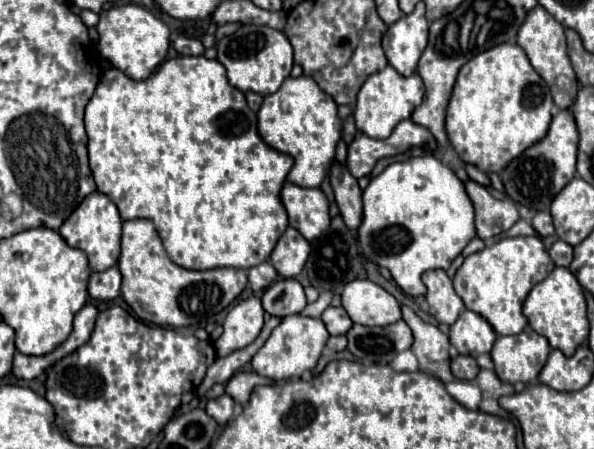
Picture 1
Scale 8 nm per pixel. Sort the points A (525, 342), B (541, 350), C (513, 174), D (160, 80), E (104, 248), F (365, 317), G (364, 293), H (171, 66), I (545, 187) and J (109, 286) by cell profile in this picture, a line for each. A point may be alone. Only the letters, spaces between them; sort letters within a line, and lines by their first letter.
A B
C I
D H
E
F G
J

